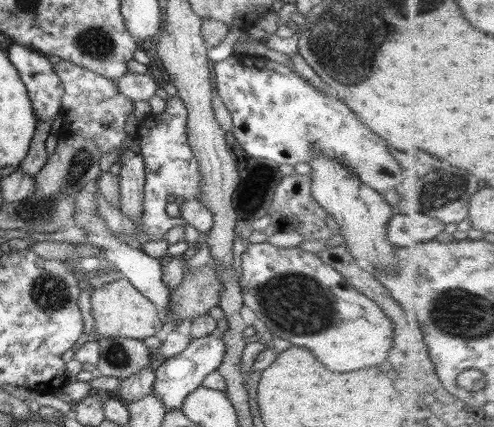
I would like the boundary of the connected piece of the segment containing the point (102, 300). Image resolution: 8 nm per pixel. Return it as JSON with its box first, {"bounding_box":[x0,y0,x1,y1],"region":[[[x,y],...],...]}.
{"bounding_box":[89,277,161,340],"region":[[[119,277],[99,288],[90,291],[89,310],[93,317],[96,339],[102,337],[123,337],[142,340],[151,337],[161,329],[161,321],[157,318],[155,306],[141,295],[125,278]]]}

